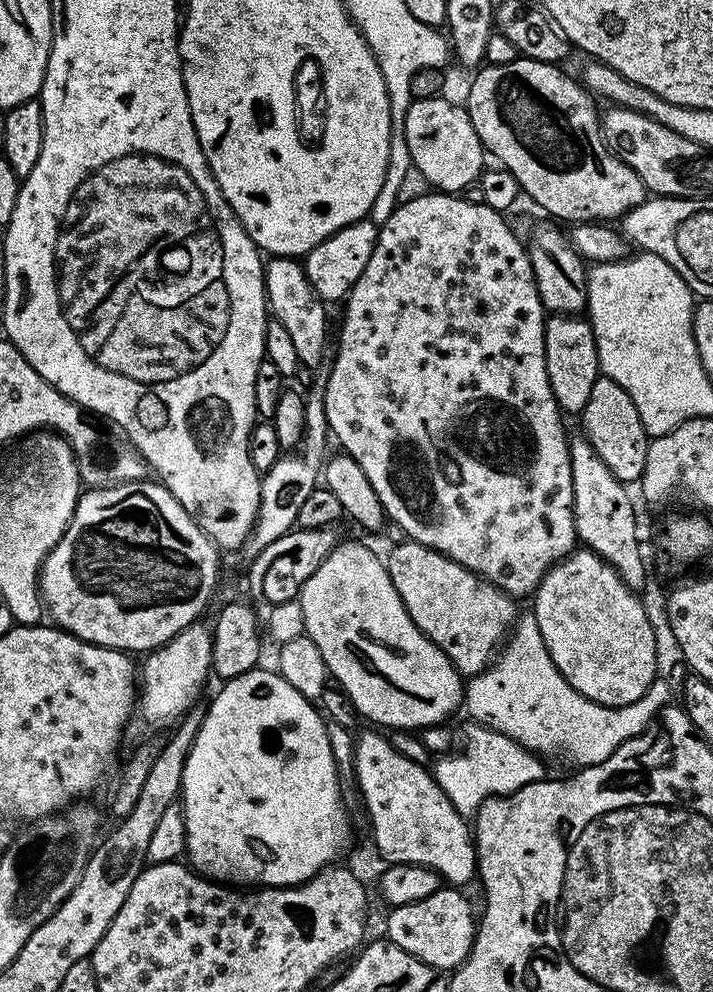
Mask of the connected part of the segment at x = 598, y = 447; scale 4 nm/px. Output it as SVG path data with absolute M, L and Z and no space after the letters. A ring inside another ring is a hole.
M601 375L590 390L590 399L586 401L582 419L583 439L591 442L598 456L610 467L610 472L625 484L637 483L645 472L650 437L642 426L642 418L638 418L638 406L634 406L630 394L626 394L618 382Z

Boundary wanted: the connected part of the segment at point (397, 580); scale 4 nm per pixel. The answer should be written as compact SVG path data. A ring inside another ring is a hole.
M405 539L389 556L386 556L390 582L394 582L394 590L398 590L398 598L406 606L410 618L450 658L452 665L460 671L461 677L471 678L484 671L492 663L498 649L508 639L517 619L517 601L507 596L498 586L494 586L488 580L483 580L478 574L466 570L458 562L454 562L446 554L438 550L428 548L417 540Z

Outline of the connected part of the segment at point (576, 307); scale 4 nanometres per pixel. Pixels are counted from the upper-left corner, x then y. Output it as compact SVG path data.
M548 218L534 225L532 233L526 236L528 257L545 309L552 314L580 314L588 307L588 268L574 250L569 233L559 227L563 228Z

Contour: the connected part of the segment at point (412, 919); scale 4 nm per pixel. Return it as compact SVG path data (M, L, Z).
M442 886L422 902L391 909L388 916L387 939L397 944L406 954L426 962L437 970L454 970L470 954L476 937L477 917L472 917L472 904L456 886Z

